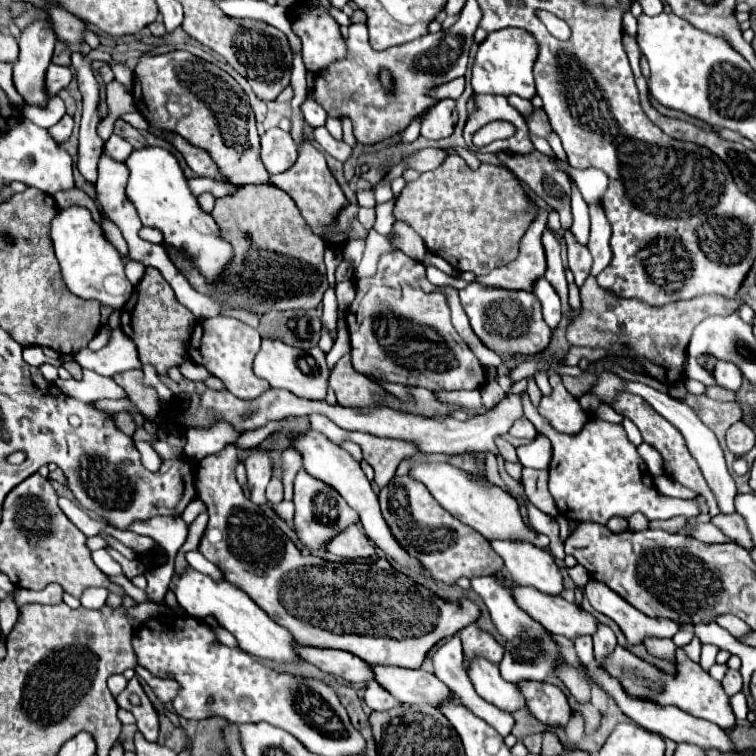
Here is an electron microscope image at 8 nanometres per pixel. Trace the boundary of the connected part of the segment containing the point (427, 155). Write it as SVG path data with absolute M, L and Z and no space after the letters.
M424 148L424 150L404 158L404 162L418 172L428 172L428 170L434 170L436 166L440 166L444 158L446 158L446 152L442 152L438 148Z

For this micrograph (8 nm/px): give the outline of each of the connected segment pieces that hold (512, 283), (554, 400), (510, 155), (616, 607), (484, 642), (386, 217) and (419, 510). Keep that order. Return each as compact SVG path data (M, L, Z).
M538 208L538 218L532 222L524 238L520 240L520 254L518 258L507 265L495 268L486 274L476 278L476 282L492 288L504 288L504 290L530 290L538 278L544 276L546 272L546 260L544 260L544 248L540 244L540 236L546 228L546 214L540 214Z
M558 374L550 376L552 394L544 396L538 404L538 412L564 434L578 434L584 424L590 420L590 414L580 406L578 398L574 398L562 384Z
M538 150L530 152L530 154L514 154L514 152L496 152L498 160L512 170L520 182L524 182L536 196L540 196L552 210L556 210L560 214L560 222L562 222L562 230L568 230L572 224L572 214L570 214L570 178L566 176L566 172L562 172L556 166L554 156L542 154Z
M590 580L586 584L584 594L596 612L606 614L622 628L630 644L640 644L646 636L672 638L682 628L682 624L676 624L668 618L650 618L642 614L640 610L630 606L624 598L616 596L616 592L612 592L608 586L596 580Z
M470 624L464 630L460 630L458 636L462 638L462 646L464 646L464 656L466 658L472 658L474 654L482 654L490 662L500 664L500 660L504 656L504 646L500 642L496 642L496 638L492 634L484 632L476 624Z
M394 196L390 202L384 202L384 204L378 204L378 206L376 206L378 218L376 218L374 228L376 228L380 234L384 234L384 236L392 232L392 226L394 226L394 222L396 222L396 218L394 218L394 214L392 214L394 204L396 204L396 196Z
M396 476L388 486L380 490L380 508L388 528L392 530L392 536L396 536L396 542L406 552L410 552L410 556L420 560L420 564L438 582L454 584L462 576L490 576L504 566L500 556L492 552L490 542L482 534L470 526L464 526L450 512L446 512L432 498L428 488L410 476Z

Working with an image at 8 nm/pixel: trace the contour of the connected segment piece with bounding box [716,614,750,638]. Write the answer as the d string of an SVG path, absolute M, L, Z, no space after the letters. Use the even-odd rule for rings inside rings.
M724 614L724 616L718 616L716 618L716 624L718 626L724 626L724 630L728 630L732 636L744 636L750 632L750 628L740 620L740 618L734 618L732 614Z

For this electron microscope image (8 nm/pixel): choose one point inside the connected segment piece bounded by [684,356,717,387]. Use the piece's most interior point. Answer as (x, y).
(692, 369)

